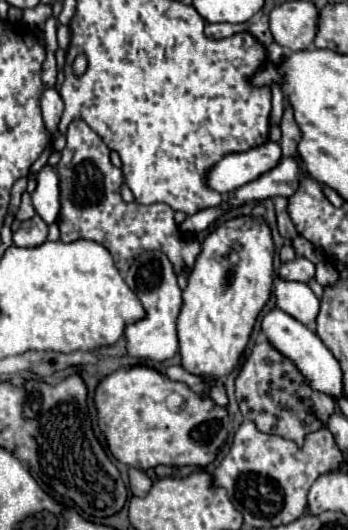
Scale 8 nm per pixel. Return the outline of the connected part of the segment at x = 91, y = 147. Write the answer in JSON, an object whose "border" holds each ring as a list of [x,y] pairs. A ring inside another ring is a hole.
{"border":[[[72,120],[66,132],[66,146],[62,150],[62,158],[56,166],[58,176],[60,176],[60,216],[58,216],[58,228],[60,228],[60,238],[62,242],[72,242],[72,240],[94,240],[102,244],[114,258],[116,268],[120,272],[126,272],[132,264],[132,258],[140,256],[142,250],[158,250],[168,256],[176,272],[190,272],[196,256],[200,254],[200,242],[198,240],[184,240],[180,234],[178,226],[172,226],[174,220],[174,210],[166,204],[136,204],[136,202],[124,202],[120,196],[122,188],[122,170],[116,168],[110,162],[110,150],[102,142],[102,138],[82,120]]]}

